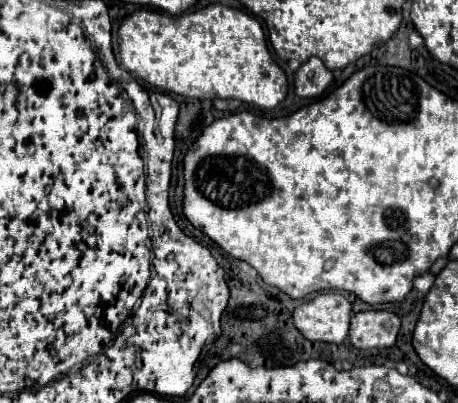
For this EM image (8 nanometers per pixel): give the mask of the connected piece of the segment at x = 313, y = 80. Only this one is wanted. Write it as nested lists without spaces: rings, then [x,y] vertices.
[[[310,57],[294,77],[294,91],[300,97],[320,97],[330,83],[334,81],[334,75],[326,69],[326,65],[318,57]]]

